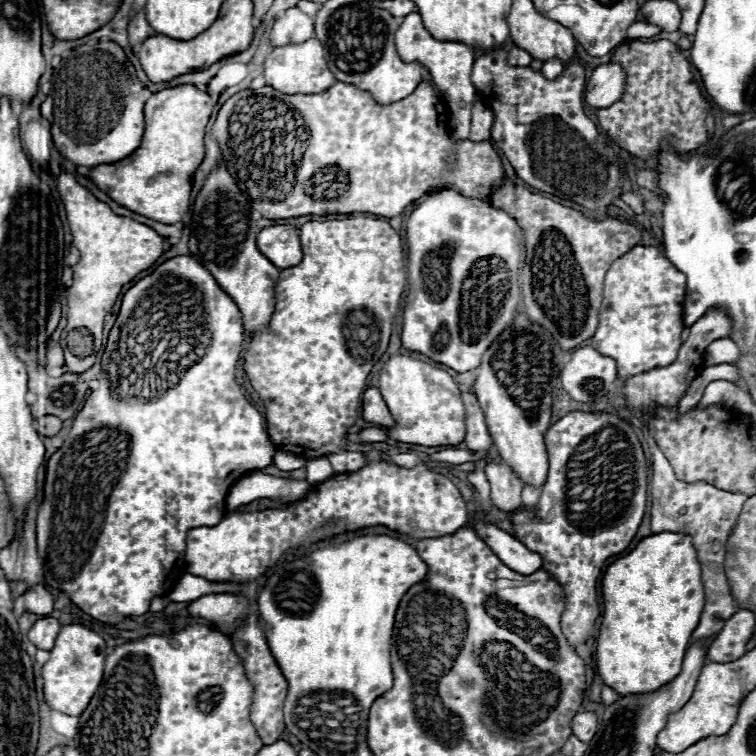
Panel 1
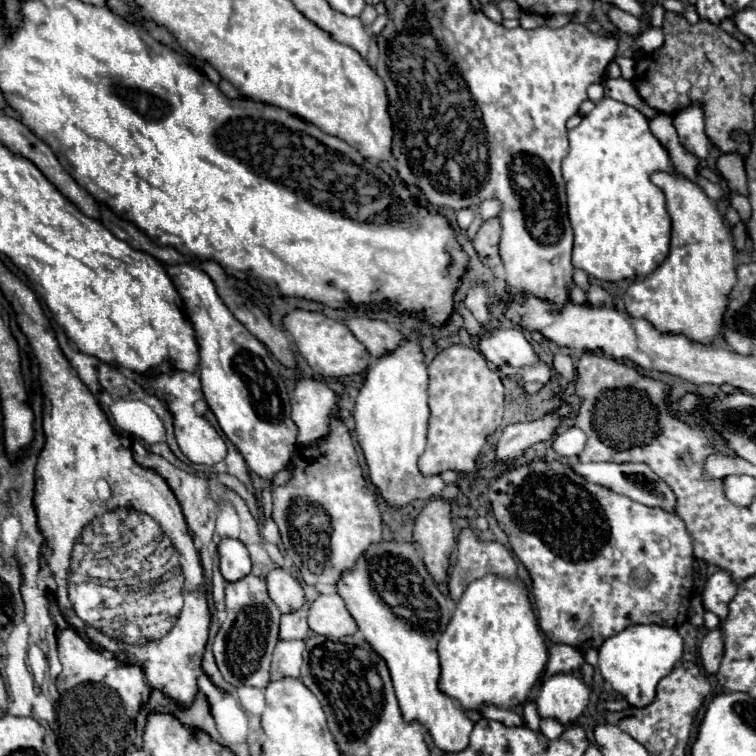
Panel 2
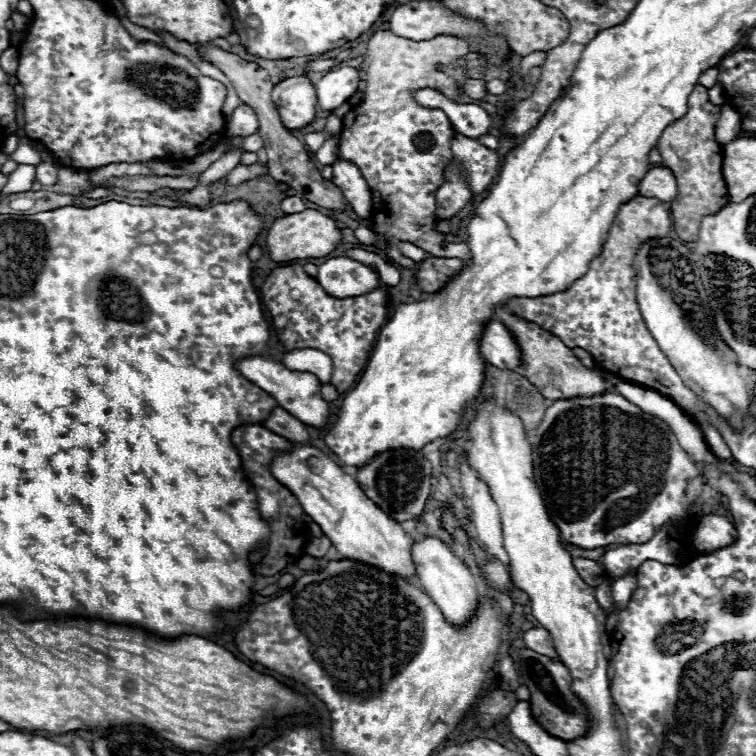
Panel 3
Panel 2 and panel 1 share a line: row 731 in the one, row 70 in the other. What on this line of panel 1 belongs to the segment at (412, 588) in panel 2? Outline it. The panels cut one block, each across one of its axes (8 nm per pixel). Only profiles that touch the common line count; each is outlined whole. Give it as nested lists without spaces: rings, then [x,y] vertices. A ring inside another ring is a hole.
[[[412,12],[404,18],[400,28],[396,30],[396,50],[404,62],[418,62],[428,68],[434,86],[442,94],[442,98],[450,106],[450,128],[448,138],[452,142],[466,140],[470,134],[470,110],[474,102],[480,100],[476,86],[470,80],[472,66],[474,66],[474,50],[460,42],[440,42],[430,36],[430,32],[424,28],[420,14]]]

